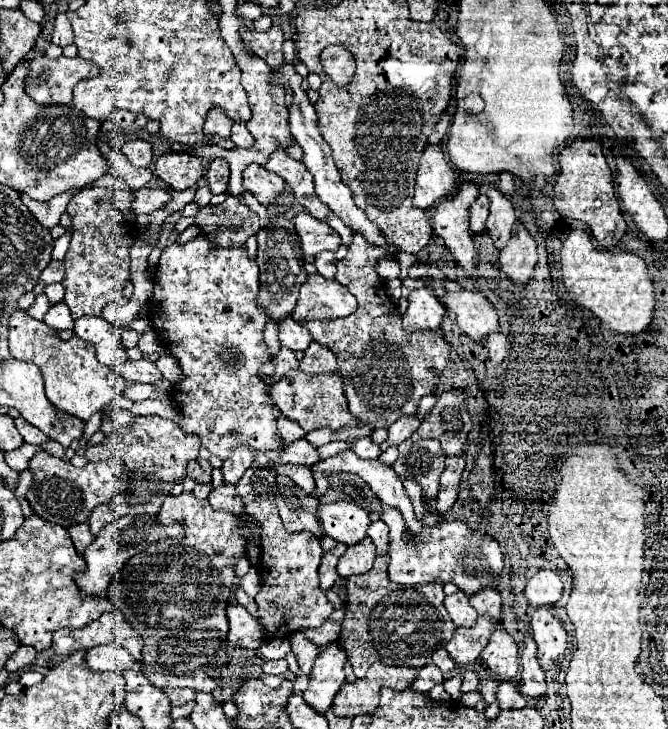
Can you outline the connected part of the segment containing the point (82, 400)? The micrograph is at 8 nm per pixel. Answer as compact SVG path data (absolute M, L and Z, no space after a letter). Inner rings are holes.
M16 310L10 318L10 354L18 360L36 362L44 376L46 396L54 406L88 420L122 394L124 378L120 378L114 368L98 362L94 344L84 342L78 336L62 340L58 334L60 332L50 328L44 320L32 318L28 310Z

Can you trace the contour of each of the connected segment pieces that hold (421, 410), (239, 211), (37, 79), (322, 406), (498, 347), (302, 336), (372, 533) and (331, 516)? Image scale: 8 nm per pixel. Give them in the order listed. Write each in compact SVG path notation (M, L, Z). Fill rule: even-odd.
M434 393L429 394L421 398L419 405L418 405L418 411L416 413L416 416L420 419L420 421L423 421L423 419L427 416L429 411L432 409L436 402L436 395Z
M228 196L218 206L202 206L194 216L194 224L212 248L244 246L260 230L258 216L234 196Z
M46 54L36 56L28 62L26 94L36 104L72 104L72 88L78 80L92 78L98 68L80 56L48 58Z
M290 370L282 380L272 386L272 398L280 412L298 422L306 432L316 430L320 426L328 426L338 430L342 426L356 426L356 418L348 412L348 404L342 390L342 378L338 372L334 374L304 374L302 370Z
M492 332L492 334L486 338L486 342L488 342L490 360L492 360L494 366L498 366L498 364L504 360L504 356L506 356L508 340L506 340L506 336L504 336L502 332Z
M286 318L284 322L280 322L280 344L298 352L298 350L306 350L312 342L312 334L306 326L302 326L300 322Z
M376 520L368 528L368 536L376 544L376 552L384 554L388 550L388 526L382 520Z
M348 500L320 502L320 530L336 542L356 544L366 536L368 512Z

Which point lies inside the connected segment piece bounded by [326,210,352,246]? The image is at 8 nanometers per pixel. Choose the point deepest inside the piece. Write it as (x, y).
(345, 233)

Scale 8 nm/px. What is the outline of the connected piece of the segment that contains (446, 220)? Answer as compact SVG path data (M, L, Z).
M462 184L458 194L436 206L434 232L444 240L458 266L472 278L478 272L478 248L470 232L470 206L478 198L474 184Z

